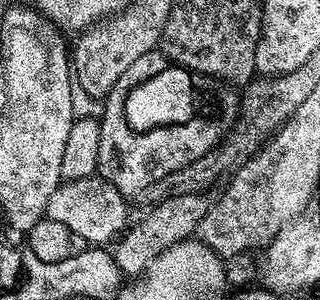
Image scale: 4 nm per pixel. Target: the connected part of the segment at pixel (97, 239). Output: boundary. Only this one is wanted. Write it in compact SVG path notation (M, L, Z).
M93 174L79 180L60 183L47 200L44 216L47 220L64 222L64 226L72 226L72 230L76 230L76 234L80 234L80 238L84 238L87 245L105 246L104 244L109 245L115 237L126 230L126 204L127 197L116 191L105 178Z

